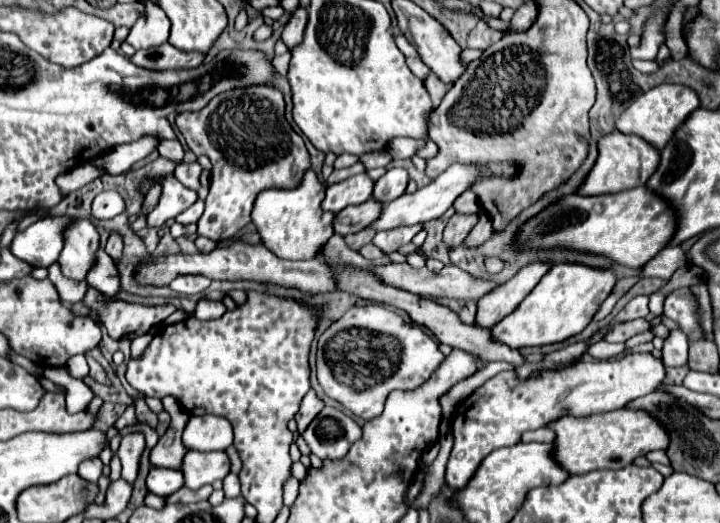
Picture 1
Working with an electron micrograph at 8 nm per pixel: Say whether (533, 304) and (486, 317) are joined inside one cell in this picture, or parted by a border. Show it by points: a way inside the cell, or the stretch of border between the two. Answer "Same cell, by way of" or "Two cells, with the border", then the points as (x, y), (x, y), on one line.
Two cells, with the border (491, 330), (520, 305), (526, 298), (526, 295), (532, 292), (538, 281), (551, 269), (551, 266)

